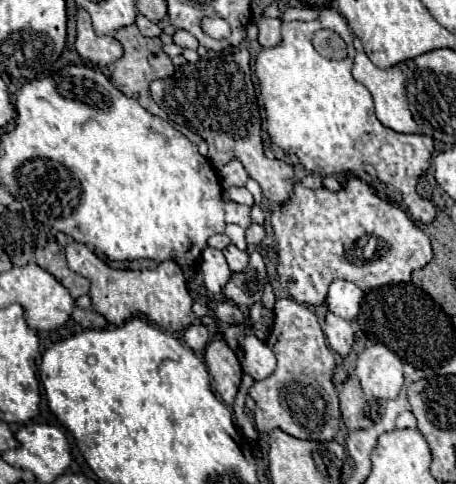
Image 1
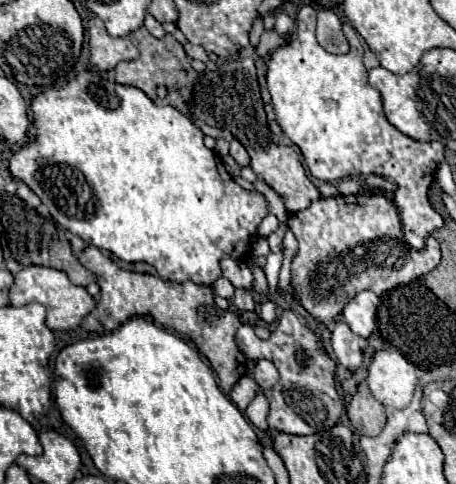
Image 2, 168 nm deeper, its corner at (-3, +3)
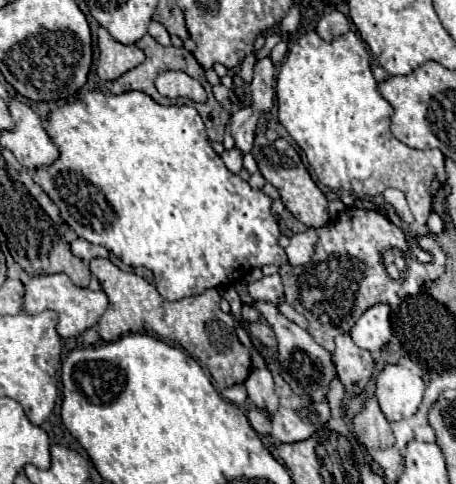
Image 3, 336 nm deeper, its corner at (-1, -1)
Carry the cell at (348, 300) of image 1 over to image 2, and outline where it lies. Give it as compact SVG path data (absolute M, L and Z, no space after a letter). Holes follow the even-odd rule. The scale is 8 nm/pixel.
M362 290L348 300L348 304L342 310L342 320L352 328L354 334L368 338L376 328L378 304L380 304L380 298L374 292Z

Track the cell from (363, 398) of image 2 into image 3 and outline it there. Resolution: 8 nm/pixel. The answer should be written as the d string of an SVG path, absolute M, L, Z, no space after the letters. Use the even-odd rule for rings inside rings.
M370 398L364 410L354 418L354 432L356 432L358 442L362 442L366 448L384 450L394 444L390 424L384 418L376 398Z

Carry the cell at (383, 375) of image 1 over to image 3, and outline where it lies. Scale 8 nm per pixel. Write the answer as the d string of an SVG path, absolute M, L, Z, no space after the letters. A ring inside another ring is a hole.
M400 364L386 366L376 378L376 398L388 422L410 418L424 396L424 380Z

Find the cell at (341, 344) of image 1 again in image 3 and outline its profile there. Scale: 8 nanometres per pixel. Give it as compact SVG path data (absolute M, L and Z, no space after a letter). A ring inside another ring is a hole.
M340 334L336 338L336 350L332 354L332 360L336 364L338 378L344 384L346 394L350 398L362 394L374 372L374 358L370 356L370 352L358 348L352 342L350 334Z

